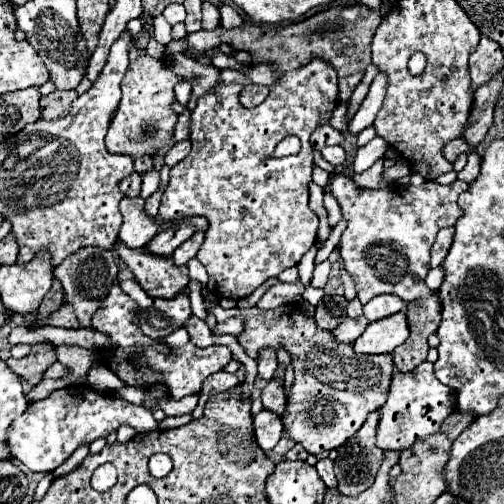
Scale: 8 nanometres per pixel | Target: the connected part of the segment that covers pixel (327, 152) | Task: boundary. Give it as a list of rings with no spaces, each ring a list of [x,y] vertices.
[[[329,146],[329,148],[325,148],[321,154],[323,154],[323,158],[325,158],[327,162],[331,162],[333,166],[345,164],[345,160],[347,160],[347,154],[345,154],[345,150],[343,150],[341,146]]]

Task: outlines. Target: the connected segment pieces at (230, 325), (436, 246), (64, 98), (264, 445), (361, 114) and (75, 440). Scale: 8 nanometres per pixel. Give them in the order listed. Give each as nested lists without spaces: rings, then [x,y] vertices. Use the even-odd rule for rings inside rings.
[[[233,318],[227,320],[225,324],[217,324],[217,328],[215,328],[217,334],[233,334],[233,336],[237,336],[239,330],[243,330],[243,322],[233,320]]]
[[[441,228],[431,246],[431,268],[439,266],[445,260],[447,252],[451,248],[451,242],[453,242],[453,228]]]
[[[55,90],[49,96],[41,98],[41,116],[43,118],[55,118],[59,114],[67,114],[71,102],[77,98],[75,90]]]
[[[263,408],[255,416],[253,426],[255,426],[255,440],[261,446],[261,450],[265,450],[265,452],[273,450],[273,446],[279,442],[281,434],[283,434],[283,424],[281,424],[279,416],[275,412]]]
[[[379,72],[373,78],[373,82],[371,82],[367,98],[363,100],[363,104],[355,112],[355,116],[353,116],[351,124],[349,124],[349,132],[359,134],[363,128],[367,128],[369,124],[373,124],[373,120],[375,120],[375,116],[377,116],[383,100],[385,100],[385,94],[387,94],[387,74]]]
[[[85,384],[55,390],[45,400],[29,403],[28,408],[11,422],[7,430],[7,446],[13,458],[21,460],[33,472],[53,472],[63,464],[79,446],[91,444],[97,438],[107,438],[111,432],[117,432],[121,424],[129,424],[137,432],[157,430],[159,422],[153,412],[135,406],[119,396],[87,388]]]

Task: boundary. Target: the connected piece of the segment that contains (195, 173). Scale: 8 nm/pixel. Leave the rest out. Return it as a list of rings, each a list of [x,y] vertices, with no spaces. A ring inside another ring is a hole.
[[[313,58],[309,64],[289,70],[287,74],[275,74],[273,64],[253,64],[247,72],[219,70],[219,82],[213,92],[203,94],[191,112],[191,134],[193,144],[187,158],[171,168],[169,184],[161,196],[159,218],[161,220],[183,220],[189,216],[205,216],[209,228],[205,232],[203,246],[197,252],[197,260],[207,268],[209,282],[207,290],[215,298],[241,300],[261,286],[269,276],[279,276],[285,268],[295,266],[301,256],[315,244],[319,220],[309,210],[309,182],[313,172],[313,150],[309,136],[315,128],[329,124],[331,114],[339,100],[337,72],[329,62]],[[247,84],[265,84],[269,96],[255,108],[245,108],[239,102],[239,92]],[[297,134],[301,138],[301,150],[295,156],[275,158],[275,146],[287,136]]]

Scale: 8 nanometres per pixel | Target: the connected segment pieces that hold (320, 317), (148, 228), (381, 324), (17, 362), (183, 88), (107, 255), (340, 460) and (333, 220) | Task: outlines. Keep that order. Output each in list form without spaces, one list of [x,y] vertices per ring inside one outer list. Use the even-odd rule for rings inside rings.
[[[325,294],[321,302],[317,304],[315,312],[315,322],[319,328],[325,330],[335,330],[335,326],[347,316],[347,300],[345,296],[331,296]]]
[[[125,196],[119,204],[119,210],[123,214],[119,242],[123,242],[131,250],[143,248],[157,234],[157,222],[143,212],[143,204],[145,200],[139,196],[137,198]]]
[[[403,312],[391,314],[383,320],[369,322],[365,332],[355,340],[353,348],[359,354],[387,354],[409,338],[409,324]]]
[[[41,342],[41,344],[31,344],[31,352],[25,358],[9,358],[6,363],[13,372],[23,376],[29,384],[39,384],[41,374],[45,368],[49,368],[57,360],[55,356],[55,346],[51,342]]]
[[[181,81],[175,85],[174,93],[181,105],[185,106],[187,104],[191,90],[192,86],[188,81]]]
[[[81,248],[81,250],[69,254],[59,266],[55,266],[53,274],[63,284],[65,302],[69,306],[73,306],[79,326],[81,328],[91,328],[91,318],[101,308],[103,300],[107,298],[109,284],[113,284],[115,276],[117,276],[117,264],[115,264],[115,256],[111,254],[111,250]]]
[[[369,414],[355,436],[337,448],[335,474],[339,482],[339,492],[345,496],[357,496],[367,490],[379,472],[383,450],[375,446],[377,422],[379,414]]]
[[[325,192],[325,208],[329,212],[329,224],[335,226],[341,220],[341,206],[339,202],[333,198],[331,192]]]

